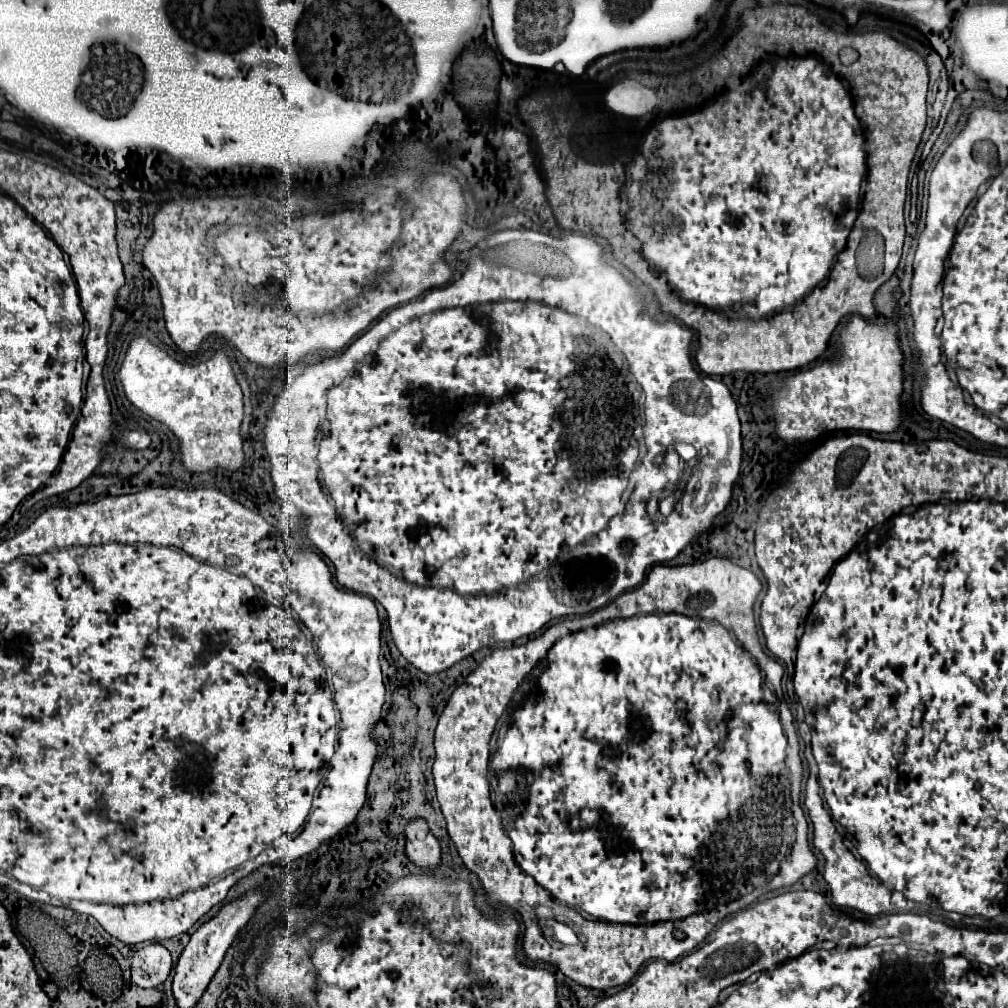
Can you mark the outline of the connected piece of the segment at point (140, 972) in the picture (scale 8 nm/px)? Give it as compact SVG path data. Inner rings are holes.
M158 942L146 944L132 956L132 982L142 988L154 988L168 978L170 968L170 952Z

